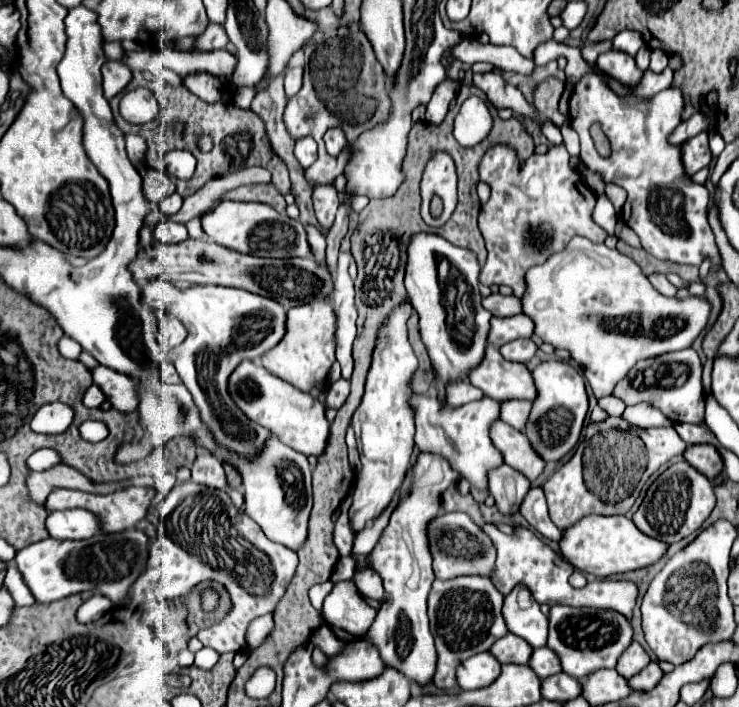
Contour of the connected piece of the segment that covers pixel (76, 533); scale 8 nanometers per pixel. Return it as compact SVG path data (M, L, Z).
M88 509L54 511L46 519L46 527L54 539L88 539L102 531L100 517Z

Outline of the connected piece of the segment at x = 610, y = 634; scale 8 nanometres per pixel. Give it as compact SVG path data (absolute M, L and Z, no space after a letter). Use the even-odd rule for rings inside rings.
M568 605L550 607L546 647L558 655L562 671L578 681L584 681L590 673L594 673L594 669L612 669L630 643L632 627L626 617L620 617L620 613L602 609L578 609Z

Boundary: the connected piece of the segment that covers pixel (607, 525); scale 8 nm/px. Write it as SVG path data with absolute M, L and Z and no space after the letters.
M586 515L580 521L576 521L576 525L562 531L562 539L558 545L564 561L568 561L578 571L590 573L594 577L608 577L612 573L624 573L652 565L664 555L668 547L666 543L644 535L624 515L614 515L614 517Z

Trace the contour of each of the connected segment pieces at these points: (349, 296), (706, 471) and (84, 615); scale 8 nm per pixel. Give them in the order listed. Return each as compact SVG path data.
M340 253L338 273L334 281L334 311L338 315L338 331L336 331L336 359L342 365L342 377L350 379L354 361L352 361L352 341L356 337L356 307L354 307L354 281L348 275L350 255Z
M688 445L684 459L708 479L714 479L718 473L722 473L722 459L712 445Z
M94 595L84 605L80 605L80 609L78 609L78 621L92 623L92 621L100 619L110 609L112 609L112 601L106 601L106 597L102 597L102 595Z

